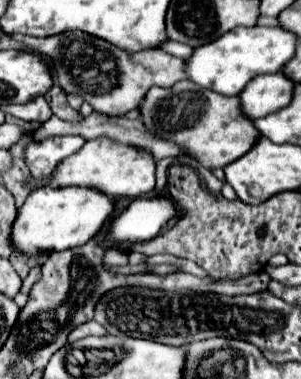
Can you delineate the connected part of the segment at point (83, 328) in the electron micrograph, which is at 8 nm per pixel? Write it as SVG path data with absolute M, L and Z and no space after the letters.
M91 320L91 322L85 322L85 324L81 324L79 328L73 328L73 330L71 330L69 342L75 342L75 340L85 338L85 336L103 336L103 334L107 334L107 330L105 330L101 324L97 324L95 320Z

